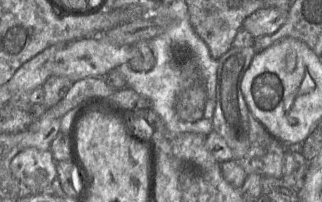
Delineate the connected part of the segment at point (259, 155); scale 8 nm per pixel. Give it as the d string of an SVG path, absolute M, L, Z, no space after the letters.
M254 46L245 48L231 47L218 59L216 106L213 116L213 130L216 131L231 148L233 160L238 162L246 174L258 174L283 179L285 145L273 137L257 121L248 109L242 94L241 80L255 55Z

